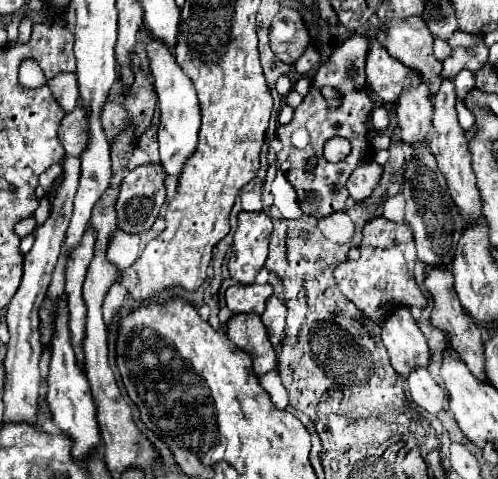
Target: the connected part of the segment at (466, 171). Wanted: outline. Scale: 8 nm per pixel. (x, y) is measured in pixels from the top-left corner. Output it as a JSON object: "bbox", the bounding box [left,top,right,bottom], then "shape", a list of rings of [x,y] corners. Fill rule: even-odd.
{"bbox":[429,77,481,221],"shape":[[[447,77],[447,79],[443,79],[441,89],[433,99],[433,135],[431,135],[431,141],[429,141],[429,149],[435,155],[443,177],[447,179],[451,199],[461,209],[465,221],[473,221],[481,215],[481,201],[479,201],[479,191],[477,191],[477,185],[475,185],[475,175],[473,175],[473,169],[471,169],[471,153],[467,149],[465,131],[461,129],[461,125],[457,121],[455,101],[457,101],[455,83],[453,83],[453,77]]]}

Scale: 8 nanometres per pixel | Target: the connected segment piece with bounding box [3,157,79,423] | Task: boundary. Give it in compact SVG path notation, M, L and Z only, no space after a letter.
M65 157L63 159L63 177L59 179L53 199L51 199L51 215L49 219L35 229L35 243L31 251L25 255L25 267L23 267L23 281L17 289L15 297L11 299L7 307L7 327L9 327L9 343L7 343L7 355L5 355L5 415L3 421L37 421L37 409L39 409L39 385L41 385L41 373L39 373L39 359L43 353L41 343L41 321L39 321L39 309L43 305L47 287L51 283L53 269L57 265L57 257L61 253L61 243L65 239L65 231L71 219L73 211L73 199L77 191L79 181L79 159L77 157Z

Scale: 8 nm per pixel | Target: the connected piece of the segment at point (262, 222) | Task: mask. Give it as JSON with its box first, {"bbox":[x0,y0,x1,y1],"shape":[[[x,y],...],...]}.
{"bbox":[229,211,273,283],"shape":[[[263,211],[239,213],[239,225],[233,237],[235,259],[229,259],[229,275],[233,283],[255,283],[255,275],[267,259],[267,243],[271,231],[273,223]]]}

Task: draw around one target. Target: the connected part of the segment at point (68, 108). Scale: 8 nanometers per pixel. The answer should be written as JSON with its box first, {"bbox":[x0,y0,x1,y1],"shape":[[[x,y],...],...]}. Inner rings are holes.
{"bbox":[47,73,79,113],"shape":[[[59,73],[47,83],[55,95],[55,99],[61,103],[65,113],[75,111],[79,101],[79,89],[75,87],[75,75],[73,73]]]}

